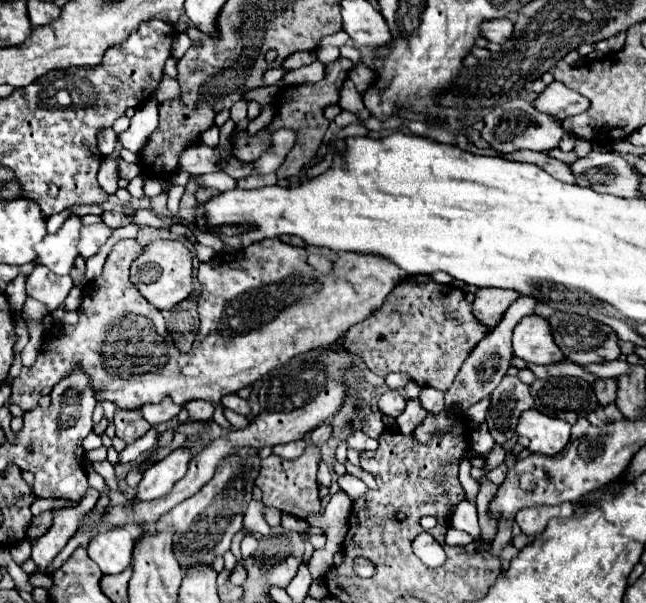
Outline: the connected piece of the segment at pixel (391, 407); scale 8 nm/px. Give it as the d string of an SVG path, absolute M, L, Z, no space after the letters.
M387 390L379 396L379 410L391 418L397 418L405 410L405 404L407 400L399 390Z

